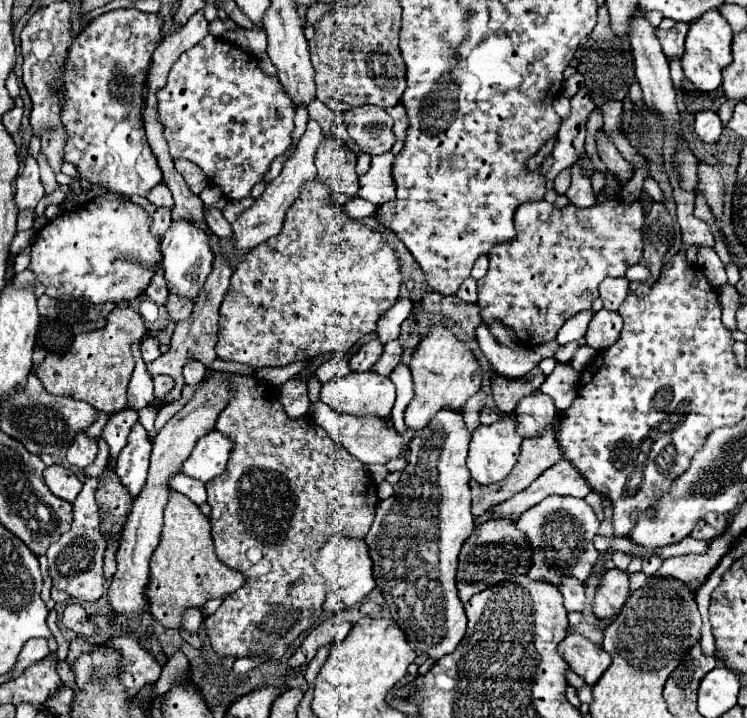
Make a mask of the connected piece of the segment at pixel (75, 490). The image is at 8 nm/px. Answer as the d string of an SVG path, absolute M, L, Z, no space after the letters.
M51 465L43 471L43 479L45 485L49 487L49 491L69 503L75 501L75 497L79 495L83 483L77 479L77 475L61 465Z

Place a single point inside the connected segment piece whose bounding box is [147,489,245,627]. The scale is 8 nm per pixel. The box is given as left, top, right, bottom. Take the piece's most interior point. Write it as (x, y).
(185, 572)

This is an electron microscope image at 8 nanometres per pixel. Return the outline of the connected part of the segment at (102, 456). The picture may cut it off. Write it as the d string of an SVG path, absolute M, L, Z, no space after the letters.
M98 437L96 440L98 442L99 448L97 457L89 467L86 467L84 469L85 475L93 477L98 477L103 473L107 464L107 457L109 453L109 447L106 442L100 437Z

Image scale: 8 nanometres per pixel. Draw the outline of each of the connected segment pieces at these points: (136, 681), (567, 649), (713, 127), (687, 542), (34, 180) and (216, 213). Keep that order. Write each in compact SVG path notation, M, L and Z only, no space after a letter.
M135 635L115 637L109 641L115 649L123 653L123 673L121 681L129 689L131 695L139 693L145 683L155 683L159 679L161 667L157 661L139 645Z
M571 631L559 643L559 655L567 661L569 669L581 675L589 685L595 685L603 671L611 665L611 657L601 645L591 643L587 637Z
M699 111L695 115L695 133L703 143L715 143L721 135L721 121L719 115L713 111Z
M687 536L678 543L655 549L654 554L665 560L672 556L687 555L690 553L705 553L708 547L709 544L707 541L696 540L691 536Z
M27 157L25 167L15 183L15 203L17 203L19 213L35 211L35 207L43 195L45 195L45 191L39 181L39 165L33 157Z
M205 209L205 217L207 217L207 223L209 223L209 229L225 239L225 241L233 241L233 229L231 229L231 223L225 221L225 217L221 215L219 209Z

